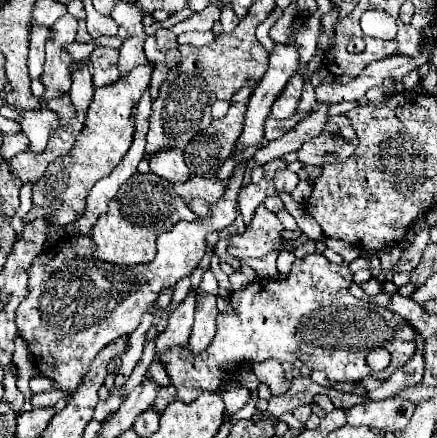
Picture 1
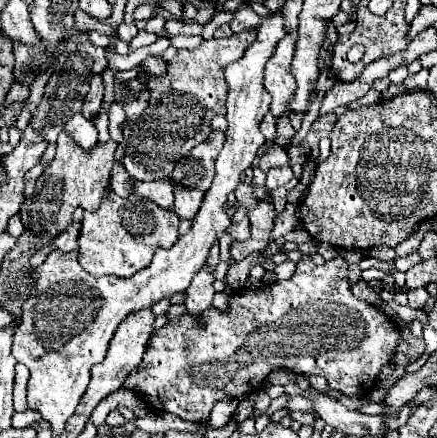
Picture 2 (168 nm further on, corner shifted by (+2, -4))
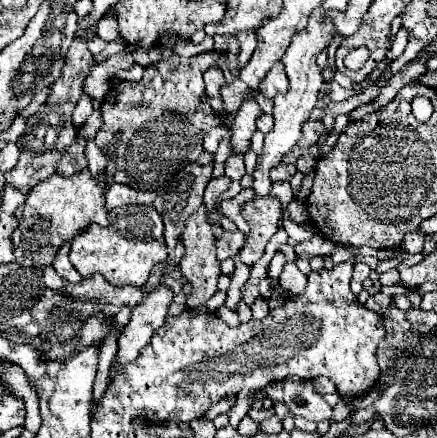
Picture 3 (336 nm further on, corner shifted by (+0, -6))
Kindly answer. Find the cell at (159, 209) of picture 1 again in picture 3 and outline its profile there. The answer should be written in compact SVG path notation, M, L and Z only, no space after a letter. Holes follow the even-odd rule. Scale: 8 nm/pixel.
M120 206L108 214L108 220L110 220L110 224L106 228L92 224L92 228L88 228L88 232L84 236L76 236L76 240L72 240L70 254L68 254L72 266L80 272L82 278L102 274L116 288L120 288L120 286L138 286L138 288L144 286L150 270L156 264L164 264L168 258L168 252L164 248L164 236L162 236L164 224L162 224L158 212L152 206Z

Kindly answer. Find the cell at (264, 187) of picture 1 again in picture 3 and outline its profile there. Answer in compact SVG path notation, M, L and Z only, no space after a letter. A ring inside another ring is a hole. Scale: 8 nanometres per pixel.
M238 230L238 232L224 232L216 244L216 258L222 262L230 256L234 256L240 248L244 246L244 234Z

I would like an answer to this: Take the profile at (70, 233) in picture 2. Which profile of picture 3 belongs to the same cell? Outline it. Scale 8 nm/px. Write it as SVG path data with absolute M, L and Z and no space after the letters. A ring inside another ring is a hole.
M70 244L60 246L58 256L56 256L56 260L54 260L52 266L54 266L56 274L58 274L62 280L72 282L72 284L78 284L78 282L82 282L82 276L72 268L72 264L70 264L70 260L68 260L68 248L70 248Z

